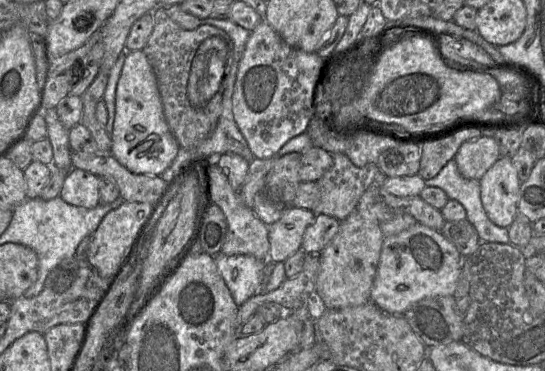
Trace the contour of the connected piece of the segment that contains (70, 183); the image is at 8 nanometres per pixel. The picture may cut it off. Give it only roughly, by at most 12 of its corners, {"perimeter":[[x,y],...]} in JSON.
{"perimeter":[[78,168],[66,175],[60,197],[93,209],[100,178]]}

